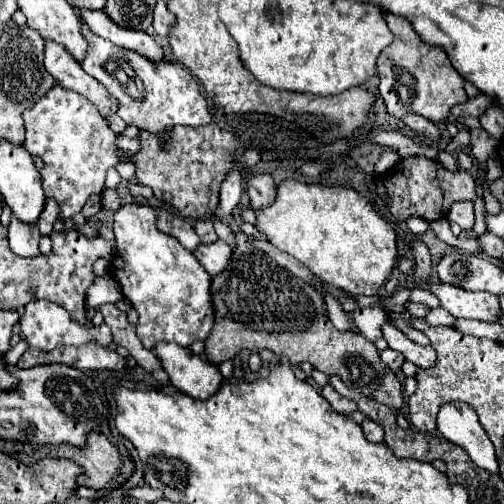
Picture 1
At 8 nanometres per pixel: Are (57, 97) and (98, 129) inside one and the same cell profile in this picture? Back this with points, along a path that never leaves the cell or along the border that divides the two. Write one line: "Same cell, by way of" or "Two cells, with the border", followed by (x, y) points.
Same cell, by way of (74, 117), (98, 126)

